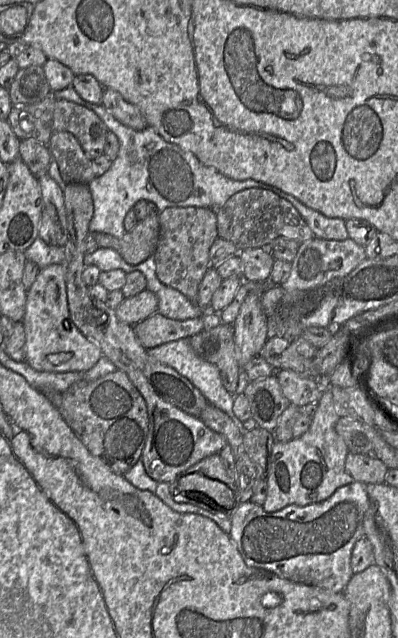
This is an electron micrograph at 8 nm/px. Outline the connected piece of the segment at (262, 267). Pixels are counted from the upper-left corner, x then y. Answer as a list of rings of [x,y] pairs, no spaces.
[[[268,247],[239,250],[238,256],[244,267],[243,281],[264,283],[269,280],[275,259]]]

